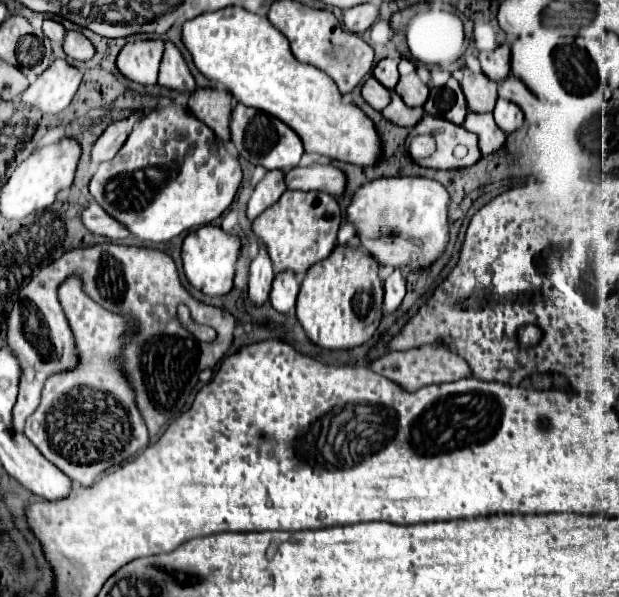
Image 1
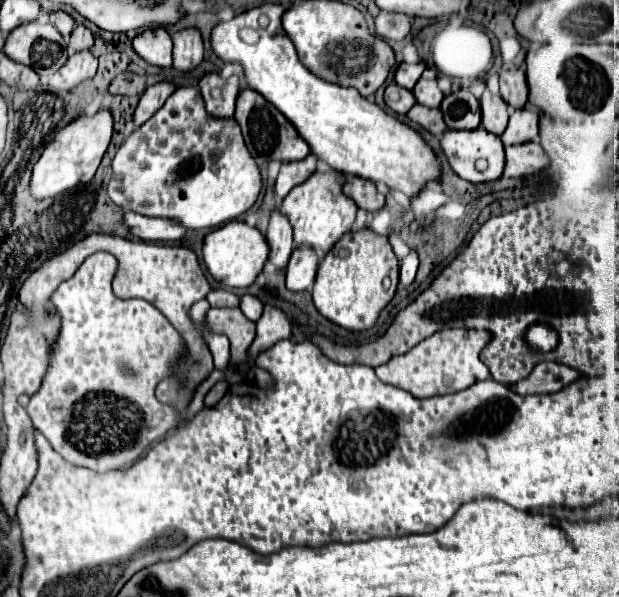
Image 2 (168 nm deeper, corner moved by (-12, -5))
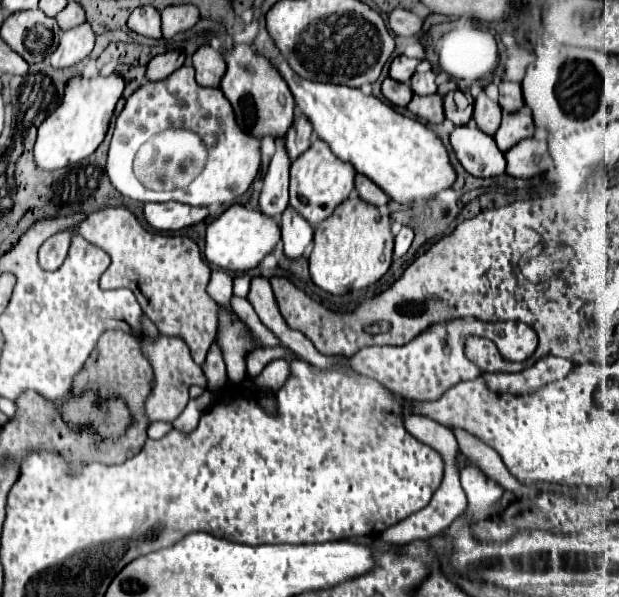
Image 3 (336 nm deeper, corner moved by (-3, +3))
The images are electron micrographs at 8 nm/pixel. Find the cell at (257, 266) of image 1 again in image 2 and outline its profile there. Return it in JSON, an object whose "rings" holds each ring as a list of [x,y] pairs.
{"rings":[[[278,207],[270,215],[266,239],[270,243],[268,261],[274,263],[276,269],[284,269],[290,253],[294,251],[294,239],[292,239],[292,225],[288,223],[288,219],[284,219],[284,215],[278,215]]]}

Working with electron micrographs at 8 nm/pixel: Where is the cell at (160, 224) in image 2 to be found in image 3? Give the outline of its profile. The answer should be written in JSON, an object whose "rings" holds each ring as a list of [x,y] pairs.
{"rings":[[[147,203],[143,207],[145,221],[155,231],[177,231],[195,225],[207,217],[205,207],[191,207],[185,203]]]}

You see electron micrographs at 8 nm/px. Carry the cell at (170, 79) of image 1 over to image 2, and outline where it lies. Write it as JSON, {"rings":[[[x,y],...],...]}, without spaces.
{"rings":[[[188,27],[182,31],[172,33],[174,41],[174,67],[188,71],[194,69],[204,57],[204,43],[202,35],[196,27]]]}

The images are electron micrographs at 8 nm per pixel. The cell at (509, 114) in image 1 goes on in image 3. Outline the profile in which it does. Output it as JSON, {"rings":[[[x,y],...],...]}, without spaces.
{"rings":[[[523,107],[515,113],[503,113],[501,127],[495,133],[495,141],[497,141],[497,147],[505,153],[517,141],[527,139],[531,135],[533,135],[533,117],[531,117],[529,107]]]}

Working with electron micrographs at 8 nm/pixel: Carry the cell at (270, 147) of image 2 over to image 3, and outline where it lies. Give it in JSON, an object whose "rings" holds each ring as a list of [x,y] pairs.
{"rings":[[[235,45],[227,57],[227,73],[219,89],[233,105],[239,127],[257,139],[267,135],[273,139],[283,139],[293,125],[295,103],[291,99],[289,87],[283,83],[281,75],[277,75],[271,63],[267,63],[267,59],[259,59],[255,51],[251,51],[251,45]]]}

